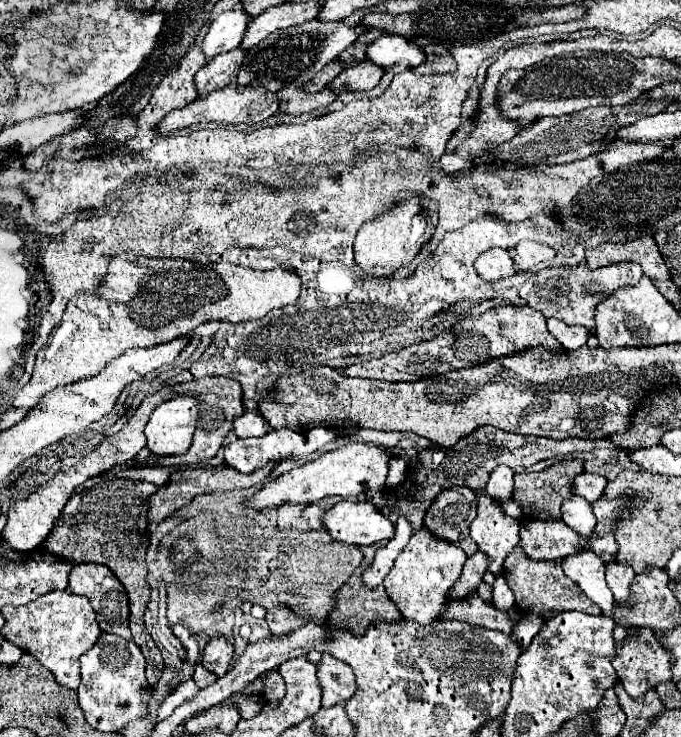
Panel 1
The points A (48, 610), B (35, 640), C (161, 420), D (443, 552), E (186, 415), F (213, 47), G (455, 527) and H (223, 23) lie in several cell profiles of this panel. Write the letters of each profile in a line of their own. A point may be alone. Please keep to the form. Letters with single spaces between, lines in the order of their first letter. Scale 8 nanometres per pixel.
A B
C E
D
F H
G

